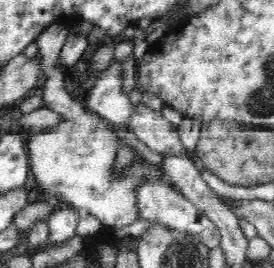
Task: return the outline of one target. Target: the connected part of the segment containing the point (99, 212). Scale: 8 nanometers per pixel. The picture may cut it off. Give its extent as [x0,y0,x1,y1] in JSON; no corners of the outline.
[28,20,168,227]

